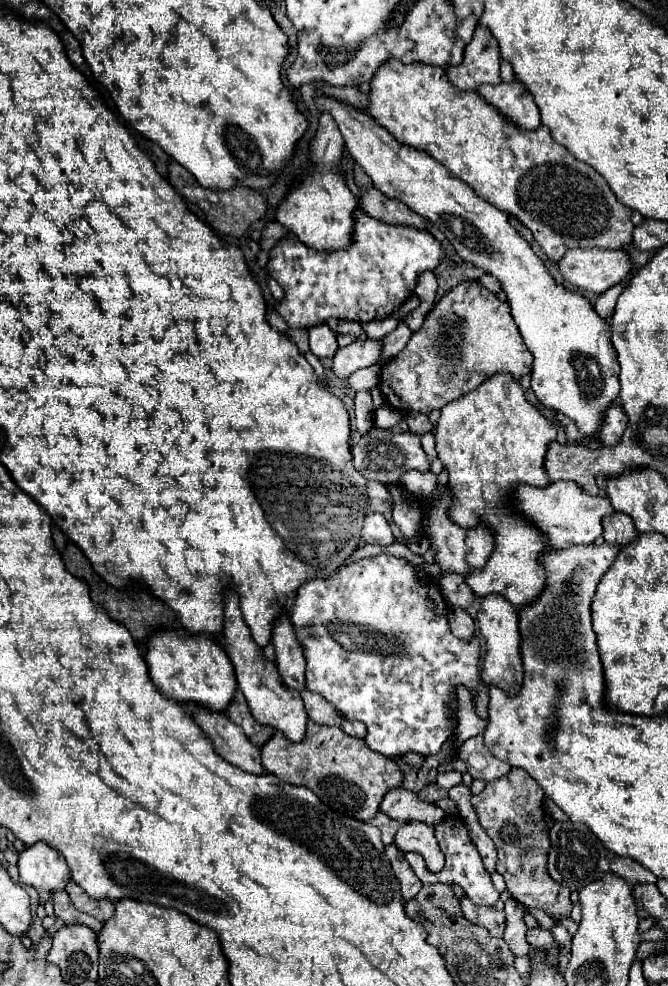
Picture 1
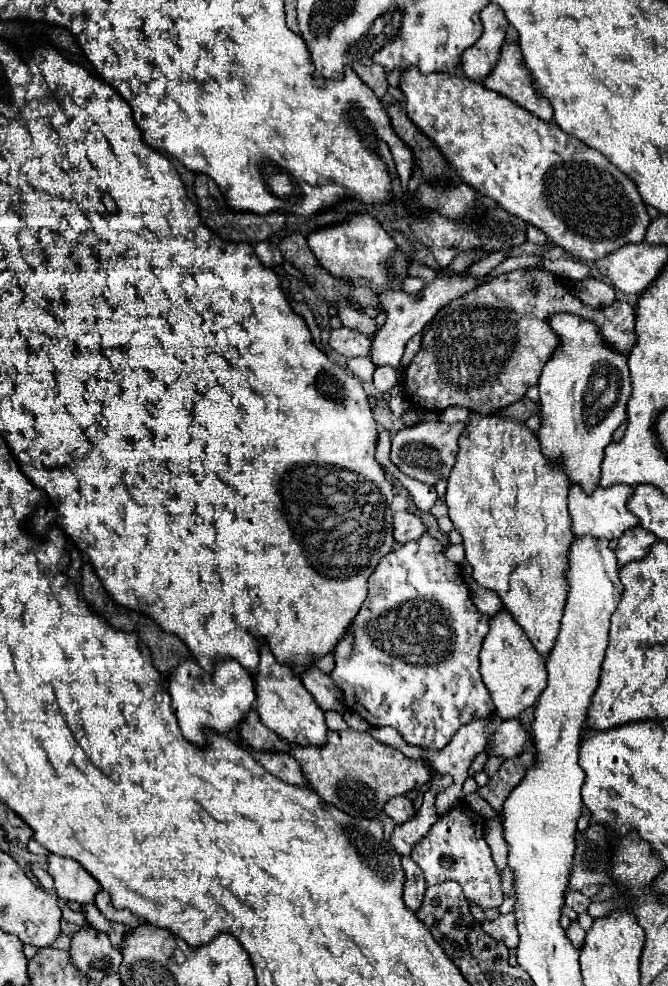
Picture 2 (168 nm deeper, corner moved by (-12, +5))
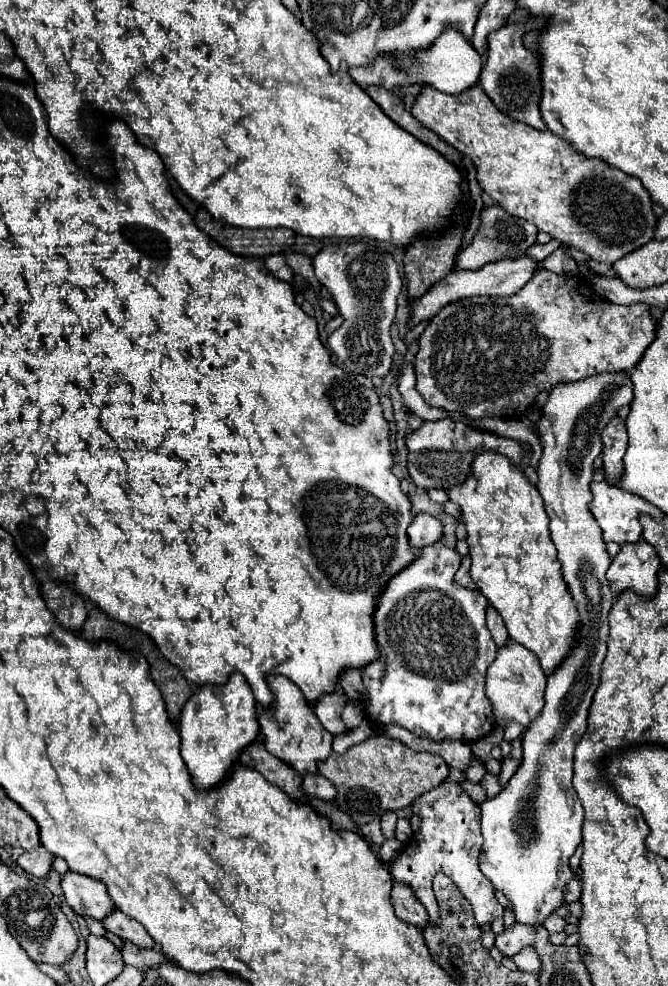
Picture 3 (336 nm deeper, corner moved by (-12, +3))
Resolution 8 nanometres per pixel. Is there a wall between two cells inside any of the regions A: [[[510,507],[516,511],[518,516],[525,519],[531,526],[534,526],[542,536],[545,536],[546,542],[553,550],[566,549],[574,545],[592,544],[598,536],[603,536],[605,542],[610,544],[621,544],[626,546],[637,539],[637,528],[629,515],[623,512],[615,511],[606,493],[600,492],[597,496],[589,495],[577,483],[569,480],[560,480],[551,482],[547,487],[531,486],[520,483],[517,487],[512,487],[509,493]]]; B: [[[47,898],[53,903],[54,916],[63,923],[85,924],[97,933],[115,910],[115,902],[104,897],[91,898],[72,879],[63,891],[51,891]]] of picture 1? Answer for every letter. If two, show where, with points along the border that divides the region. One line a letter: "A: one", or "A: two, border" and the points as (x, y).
A: two, border (614, 511), (602, 517), (602, 535)
B: two, border (63, 891), (66, 892), (68, 899), (78, 910), (92, 915), (102, 922)

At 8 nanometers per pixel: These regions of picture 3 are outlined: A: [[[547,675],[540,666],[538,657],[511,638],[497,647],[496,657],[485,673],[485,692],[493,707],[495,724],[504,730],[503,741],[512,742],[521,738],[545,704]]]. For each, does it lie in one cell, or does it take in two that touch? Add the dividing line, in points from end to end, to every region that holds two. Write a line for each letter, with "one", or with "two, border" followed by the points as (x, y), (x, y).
A: two, border (524, 728), (517, 721), (510, 721), (504, 727), (504, 730)

